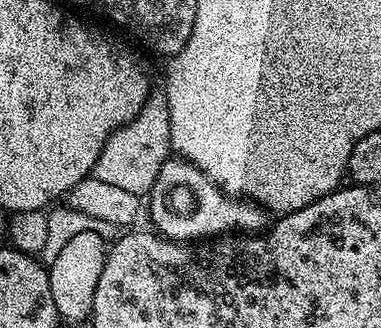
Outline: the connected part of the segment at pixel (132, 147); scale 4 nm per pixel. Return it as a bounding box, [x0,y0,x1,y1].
[92,86,171,197]

